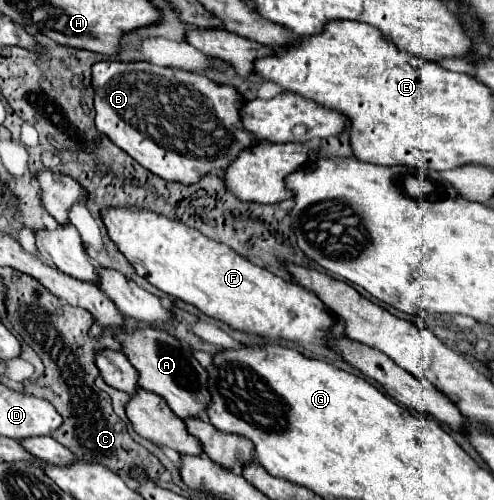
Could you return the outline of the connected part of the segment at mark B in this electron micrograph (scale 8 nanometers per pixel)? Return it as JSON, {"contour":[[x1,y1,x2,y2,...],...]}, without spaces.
{"contour":[[100,61,92,67,92,87,96,91,96,129,110,137,114,145,124,149,142,167,166,181,178,181,182,185,194,185,208,173,222,175,240,151,254,145,252,133,242,127,240,105,244,97,232,85,220,85,212,79,180,69,158,67,152,63,122,63]]}

